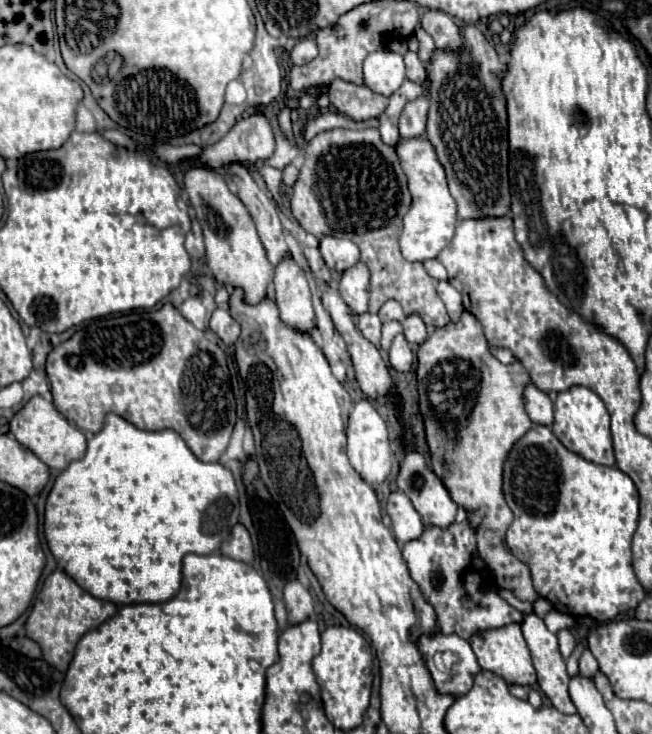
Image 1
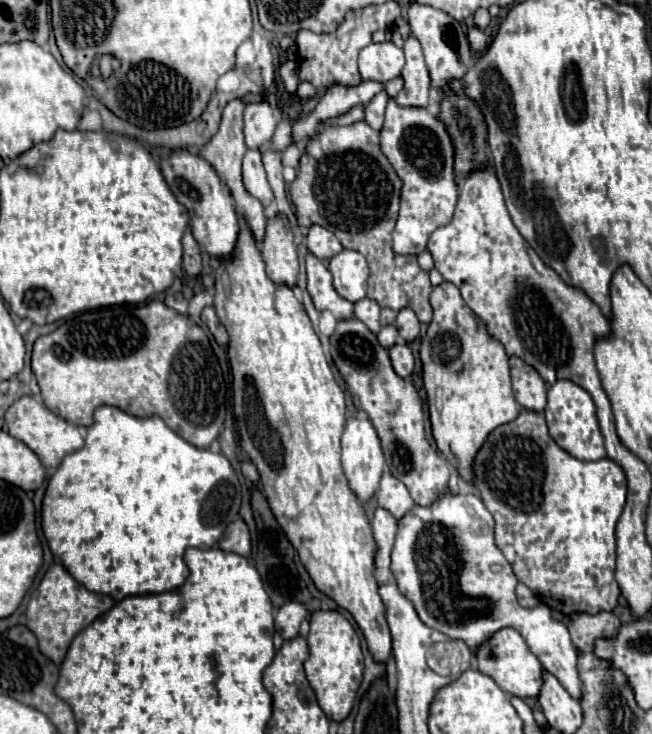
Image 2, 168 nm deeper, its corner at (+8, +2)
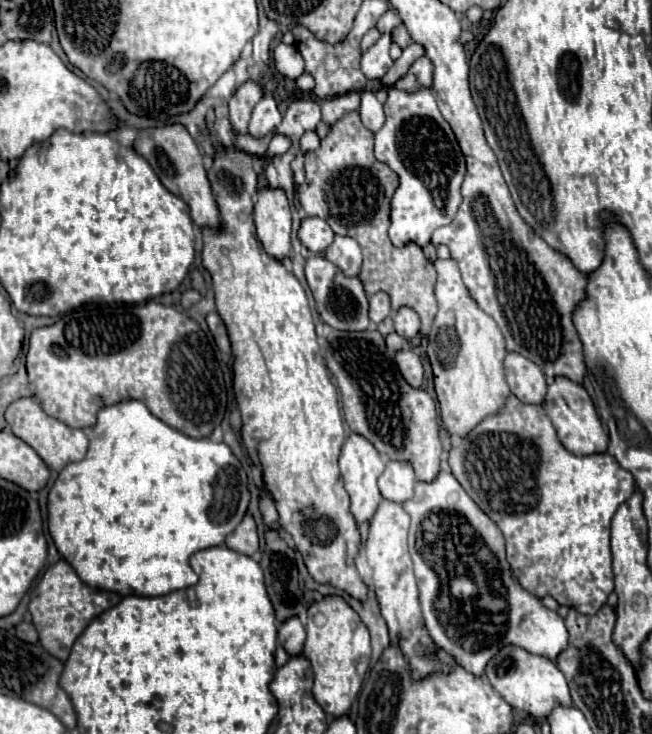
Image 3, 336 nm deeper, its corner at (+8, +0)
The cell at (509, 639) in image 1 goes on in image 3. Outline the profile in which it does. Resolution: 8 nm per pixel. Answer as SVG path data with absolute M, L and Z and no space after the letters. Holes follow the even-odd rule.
M519 646L501 648L487 666L487 678L509 706L513 706L515 710L523 710L535 718L547 718L555 706L573 706L567 680L557 664L545 656L529 654Z

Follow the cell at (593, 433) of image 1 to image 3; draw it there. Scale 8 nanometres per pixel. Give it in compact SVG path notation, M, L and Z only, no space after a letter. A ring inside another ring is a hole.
M557 376L555 382L548 386L545 402L545 412L547 416L551 418L555 430L557 430L557 436L559 436L559 442L573 454L597 454L597 452L607 452L609 444L609 436L603 426L601 426L601 420L595 412L595 406L592 399L589 398L587 390L577 384L577 382L571 382L569 378L563 378L563 376Z

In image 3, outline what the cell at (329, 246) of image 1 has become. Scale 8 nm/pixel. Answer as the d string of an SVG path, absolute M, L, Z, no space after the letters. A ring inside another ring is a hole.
M305 218L301 222L301 228L297 232L299 240L303 246L307 246L311 252L315 254L323 254L325 248L329 246L329 242L333 242L333 230L329 228L329 224L323 218Z

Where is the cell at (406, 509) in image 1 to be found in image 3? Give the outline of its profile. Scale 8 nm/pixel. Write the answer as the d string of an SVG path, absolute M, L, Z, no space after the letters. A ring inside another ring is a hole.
M389 460L385 466L385 472L379 476L379 490L383 498L391 502L405 502L413 496L415 488L415 472L409 462L399 462L399 460Z

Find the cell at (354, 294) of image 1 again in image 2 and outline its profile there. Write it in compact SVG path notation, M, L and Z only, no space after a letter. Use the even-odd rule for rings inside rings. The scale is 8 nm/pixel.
M343 250L329 260L329 272L333 274L333 286L337 294L351 304L365 298L369 266L365 256L353 250Z

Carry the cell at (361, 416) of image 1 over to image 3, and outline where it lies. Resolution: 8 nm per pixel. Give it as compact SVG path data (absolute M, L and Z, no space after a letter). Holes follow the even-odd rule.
M351 432L345 446L343 446L343 452L341 452L341 458L339 458L339 468L341 468L343 482L345 482L345 490L351 498L351 514L355 516L357 524L369 522L373 518L379 502L383 500L383 496L377 488L377 478L385 470L385 458L375 450L375 446L369 440Z

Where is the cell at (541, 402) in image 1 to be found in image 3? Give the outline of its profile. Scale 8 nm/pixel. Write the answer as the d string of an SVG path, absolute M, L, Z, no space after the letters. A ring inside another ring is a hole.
M507 352L505 356L505 378L511 392L521 398L521 402L541 404L547 392L547 382L541 368L529 362L517 352Z

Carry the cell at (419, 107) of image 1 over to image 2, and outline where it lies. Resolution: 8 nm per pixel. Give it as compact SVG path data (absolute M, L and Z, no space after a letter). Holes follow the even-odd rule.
M409 34L405 40L405 68L403 68L403 78L405 78L405 86L403 90L395 96L395 102L399 106L405 108L425 108L429 102L429 86L431 86L431 78L429 78L429 70L425 66L425 58L423 58L423 50L419 40Z

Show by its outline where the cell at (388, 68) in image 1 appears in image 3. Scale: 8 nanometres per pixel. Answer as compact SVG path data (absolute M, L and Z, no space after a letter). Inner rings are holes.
M381 34L381 38L361 56L361 72L367 78L383 78L383 74L393 66L393 60L389 56L391 36Z

